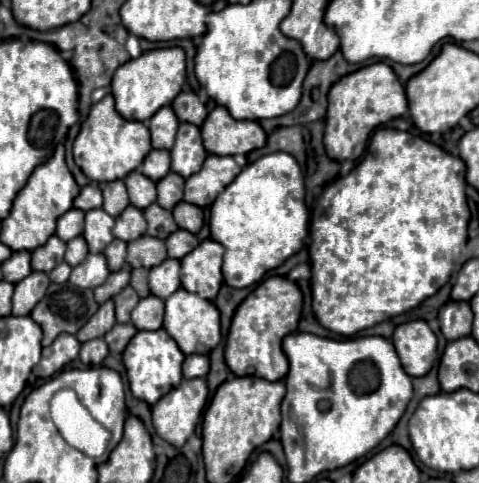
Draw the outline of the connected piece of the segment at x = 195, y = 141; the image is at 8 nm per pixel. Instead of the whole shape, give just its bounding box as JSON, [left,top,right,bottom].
[170,123,208,179]

